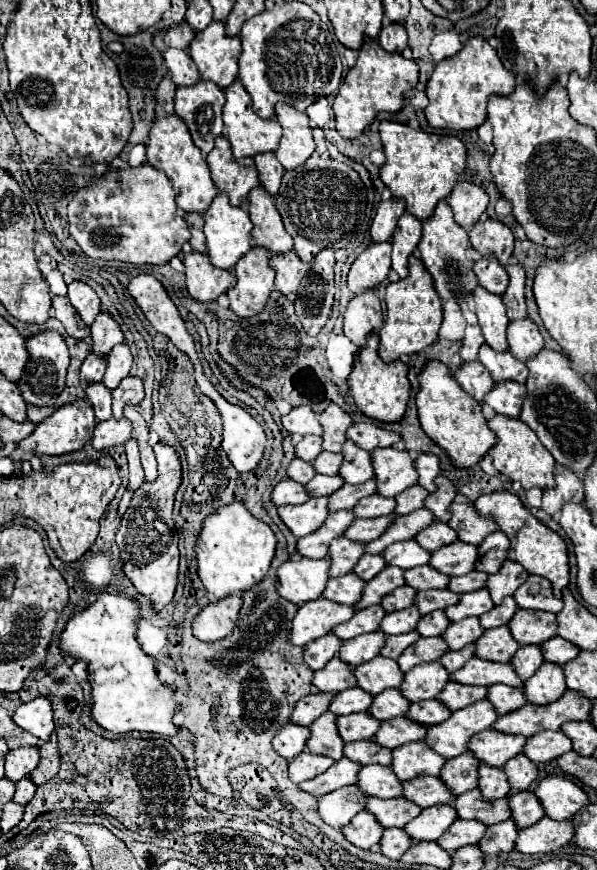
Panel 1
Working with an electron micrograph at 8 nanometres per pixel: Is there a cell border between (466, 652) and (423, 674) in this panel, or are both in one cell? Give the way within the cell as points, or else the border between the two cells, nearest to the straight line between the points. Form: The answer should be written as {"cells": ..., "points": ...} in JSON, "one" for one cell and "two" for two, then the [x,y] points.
{"cells":"two","points":[[439,661],[441,662],[442,667],[445,667],[445,670],[449,673]]}

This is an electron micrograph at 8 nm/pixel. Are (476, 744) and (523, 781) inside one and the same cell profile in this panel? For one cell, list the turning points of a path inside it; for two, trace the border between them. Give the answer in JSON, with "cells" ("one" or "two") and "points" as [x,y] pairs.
{"cells":"two","points":[[502,768],[503,764],[505,764],[505,762],[507,762],[509,758],[513,758],[513,756],[517,756],[517,754],[522,753]]}

